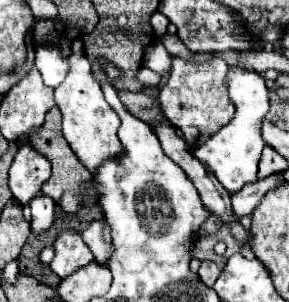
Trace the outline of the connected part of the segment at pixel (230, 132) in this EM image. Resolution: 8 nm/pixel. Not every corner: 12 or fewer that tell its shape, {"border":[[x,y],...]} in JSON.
{"border":[[228,68],[234,118],[190,148],[230,194],[258,180],[264,78]]}

